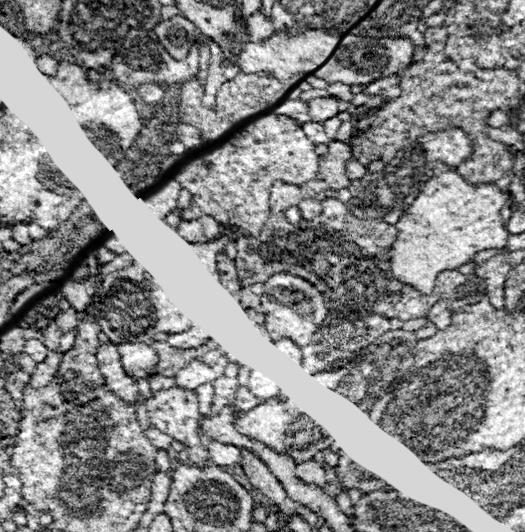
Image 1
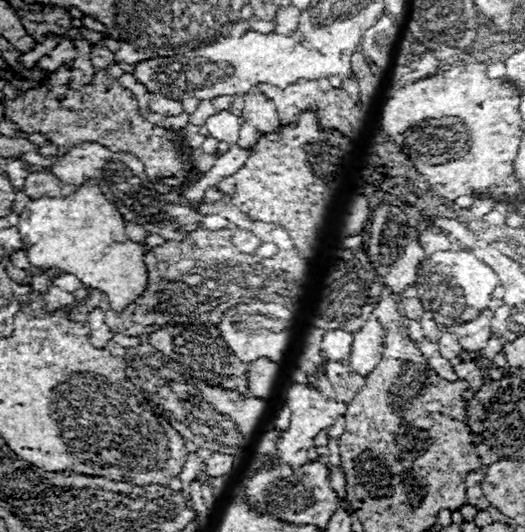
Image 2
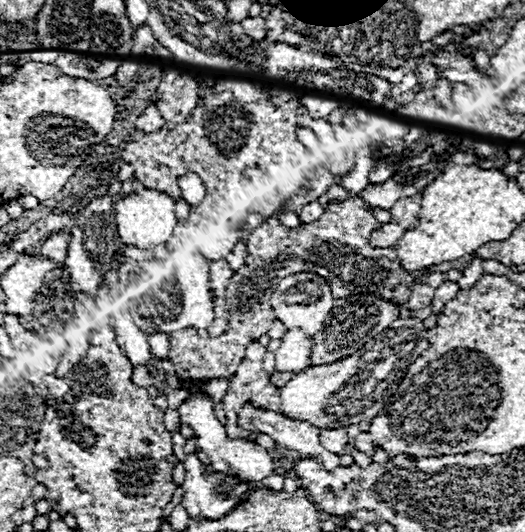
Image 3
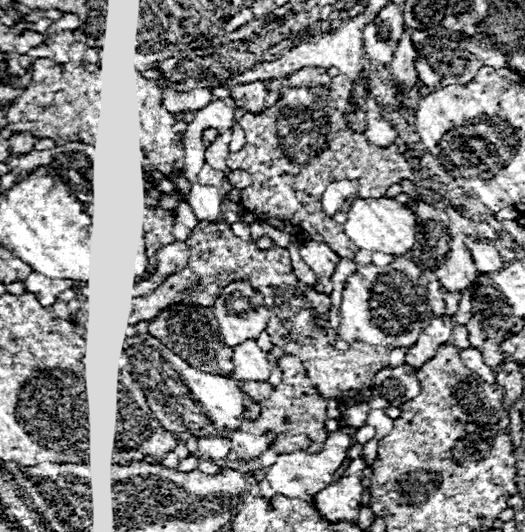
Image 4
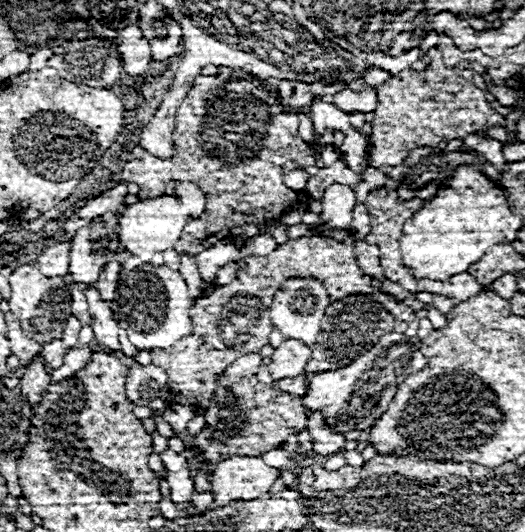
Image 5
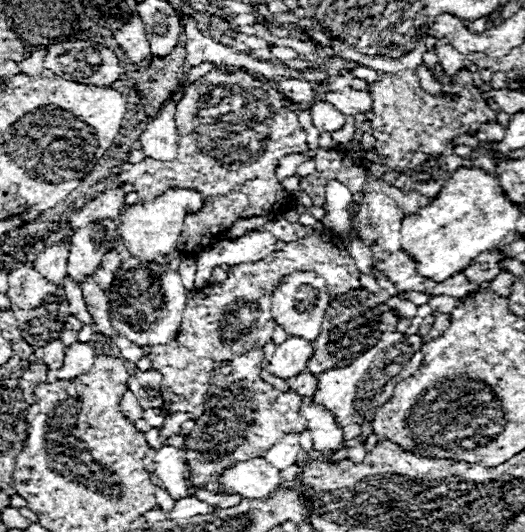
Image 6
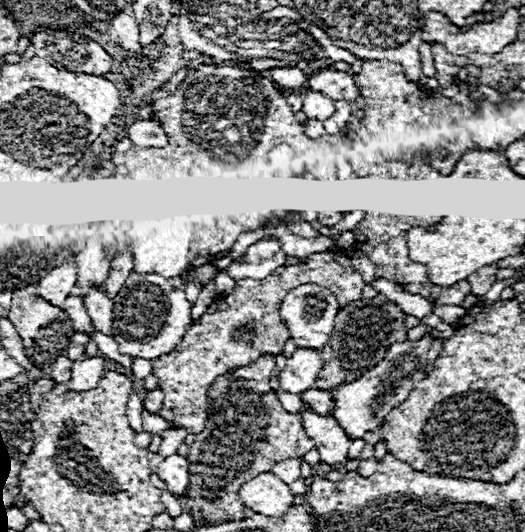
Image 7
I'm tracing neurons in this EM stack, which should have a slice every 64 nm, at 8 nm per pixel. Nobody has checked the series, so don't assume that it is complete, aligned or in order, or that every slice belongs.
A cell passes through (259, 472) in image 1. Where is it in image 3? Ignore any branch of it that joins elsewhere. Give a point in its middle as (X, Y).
(458, 513)

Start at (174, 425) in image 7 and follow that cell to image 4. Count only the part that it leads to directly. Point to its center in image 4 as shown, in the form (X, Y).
(215, 256)

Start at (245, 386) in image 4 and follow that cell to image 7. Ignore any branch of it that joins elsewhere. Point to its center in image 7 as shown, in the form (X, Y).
(323, 402)

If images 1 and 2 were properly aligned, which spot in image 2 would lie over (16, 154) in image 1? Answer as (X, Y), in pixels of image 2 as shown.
(488, 124)

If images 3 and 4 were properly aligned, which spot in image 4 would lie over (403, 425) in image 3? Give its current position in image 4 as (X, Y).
(142, 438)

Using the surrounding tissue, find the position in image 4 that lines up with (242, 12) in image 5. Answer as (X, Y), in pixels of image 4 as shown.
(303, 12)

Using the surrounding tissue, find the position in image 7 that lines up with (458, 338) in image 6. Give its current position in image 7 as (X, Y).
(466, 345)

